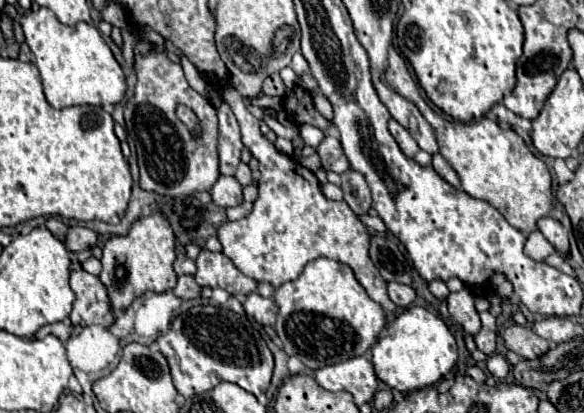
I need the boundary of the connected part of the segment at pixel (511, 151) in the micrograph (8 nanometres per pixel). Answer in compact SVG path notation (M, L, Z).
M393 45L390 47L388 57L388 71L386 71L386 83L390 89L394 89L398 95L412 101L424 119L432 125L436 131L440 155L452 165L452 169L458 173L462 189L474 197L490 203L494 209L498 209L504 219L528 235L532 229L536 229L536 221L540 217L550 215L552 209L552 179L548 173L548 167L542 159L538 159L524 139L514 133L514 129L502 129L496 121L484 119L478 123L460 123L460 121L448 121L440 117L439 113L428 107L426 101L418 93L418 85L414 80L405 58L397 52Z

